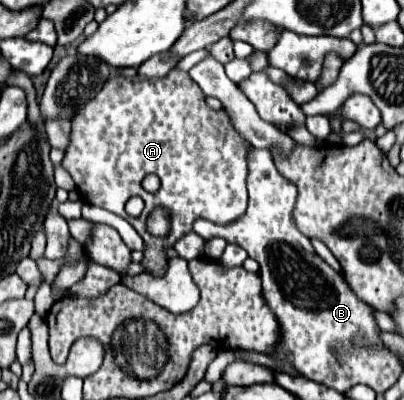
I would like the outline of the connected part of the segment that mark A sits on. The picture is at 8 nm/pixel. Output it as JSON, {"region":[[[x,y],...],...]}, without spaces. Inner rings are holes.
{"region":[[[171,69],[163,79],[143,79],[137,75],[135,79],[113,77],[109,79],[103,89],[73,117],[71,121],[71,145],[65,151],[63,167],[71,173],[77,191],[81,193],[83,201],[103,207],[125,221],[129,221],[135,231],[143,237],[147,249],[143,265],[147,271],[161,275],[167,267],[165,249],[171,247],[177,239],[191,231],[193,221],[197,217],[209,219],[217,225],[229,225],[237,221],[247,207],[247,157],[249,157],[249,141],[243,139],[239,131],[235,131],[231,117],[225,109],[211,109],[205,103],[203,91],[195,85],[189,73],[181,73]],[[155,173],[161,179],[161,187],[157,193],[147,193],[141,187],[143,177]],[[139,195],[145,201],[143,213],[135,219],[125,213],[125,203],[129,197]],[[163,207],[169,213],[171,225],[167,235],[157,237],[147,231],[147,219],[151,213]]]}

